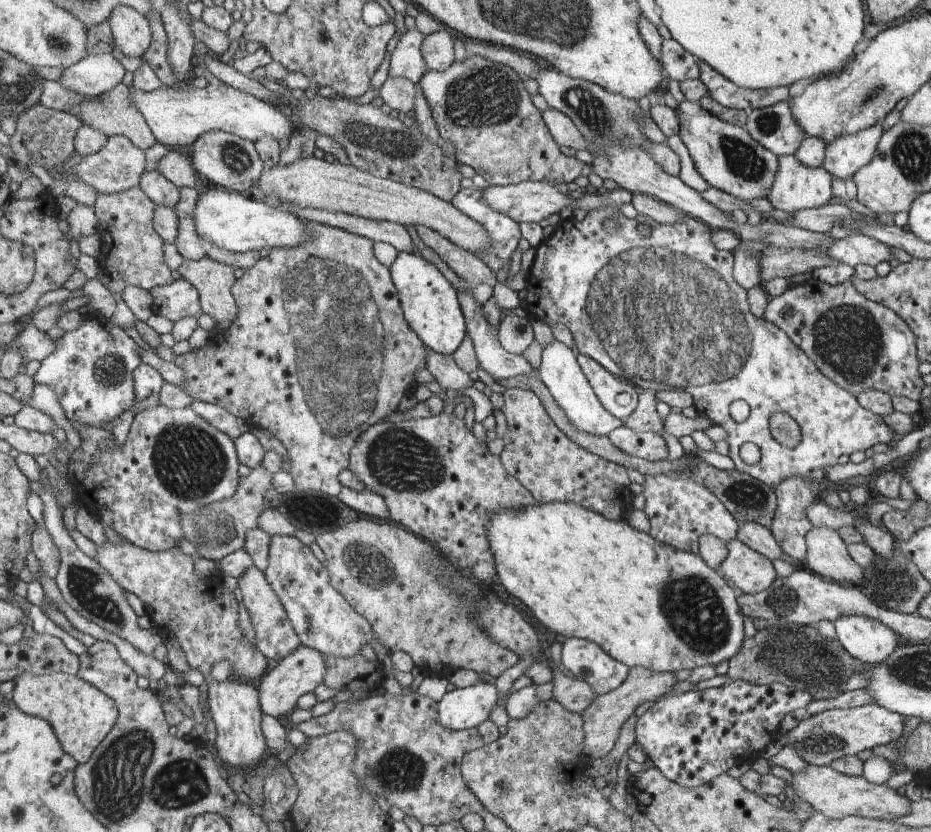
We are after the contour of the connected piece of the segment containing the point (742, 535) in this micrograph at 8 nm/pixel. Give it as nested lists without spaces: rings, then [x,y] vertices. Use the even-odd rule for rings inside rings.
[[[742,522],[736,536],[737,540],[744,541],[749,548],[756,549],[758,553],[770,560],[780,560],[785,554],[777,538],[768,527],[756,522]]]

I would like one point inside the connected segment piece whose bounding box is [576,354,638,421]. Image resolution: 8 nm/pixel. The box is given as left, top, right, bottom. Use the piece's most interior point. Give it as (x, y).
(618, 398)

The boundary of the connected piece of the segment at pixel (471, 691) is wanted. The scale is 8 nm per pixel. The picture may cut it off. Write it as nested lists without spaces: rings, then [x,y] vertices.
[[[482,682],[476,686],[446,692],[438,703],[438,724],[453,730],[472,729],[485,722],[498,702],[494,684]]]

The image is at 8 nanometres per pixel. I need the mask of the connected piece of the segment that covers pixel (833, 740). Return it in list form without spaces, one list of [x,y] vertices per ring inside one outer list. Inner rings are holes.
[[[877,703],[826,710],[822,714],[803,719],[796,728],[785,735],[780,735],[778,740],[761,753],[760,757],[768,759],[777,755],[783,747],[792,746],[807,765],[831,765],[834,760],[844,756],[856,756],[867,749],[873,750],[881,745],[896,743],[904,734],[906,721],[904,716],[891,712]]]

